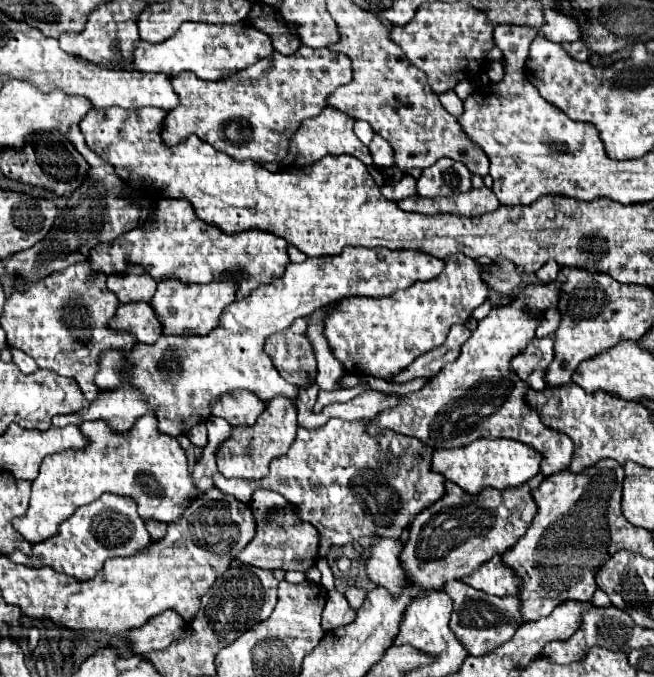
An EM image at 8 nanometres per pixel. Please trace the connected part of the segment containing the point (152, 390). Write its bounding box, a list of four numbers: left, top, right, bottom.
[51,246,445,437]

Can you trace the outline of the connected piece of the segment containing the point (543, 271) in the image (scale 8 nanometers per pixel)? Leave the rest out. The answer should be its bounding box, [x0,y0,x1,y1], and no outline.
[537,261,559,283]

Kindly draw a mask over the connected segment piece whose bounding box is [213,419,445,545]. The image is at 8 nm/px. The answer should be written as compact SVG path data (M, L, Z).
M329 419L327 425L319 429L299 429L293 445L287 455L271 461L271 471L267 477L259 481L245 479L225 479L221 473L213 475L213 485L221 489L225 495L237 497L237 501L249 505L251 495L257 487L277 491L289 501L301 521L317 527L321 537L331 539L335 545L347 545L353 539L363 537L389 537L389 539L405 539L413 517L439 501L445 495L445 477L431 471L431 455L433 449L421 445L421 441L413 437L403 437L395 433L387 435L367 435L367 421L341 421Z

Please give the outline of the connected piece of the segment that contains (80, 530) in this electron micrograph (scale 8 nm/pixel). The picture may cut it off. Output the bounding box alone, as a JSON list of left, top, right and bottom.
[7,493,151,581]

